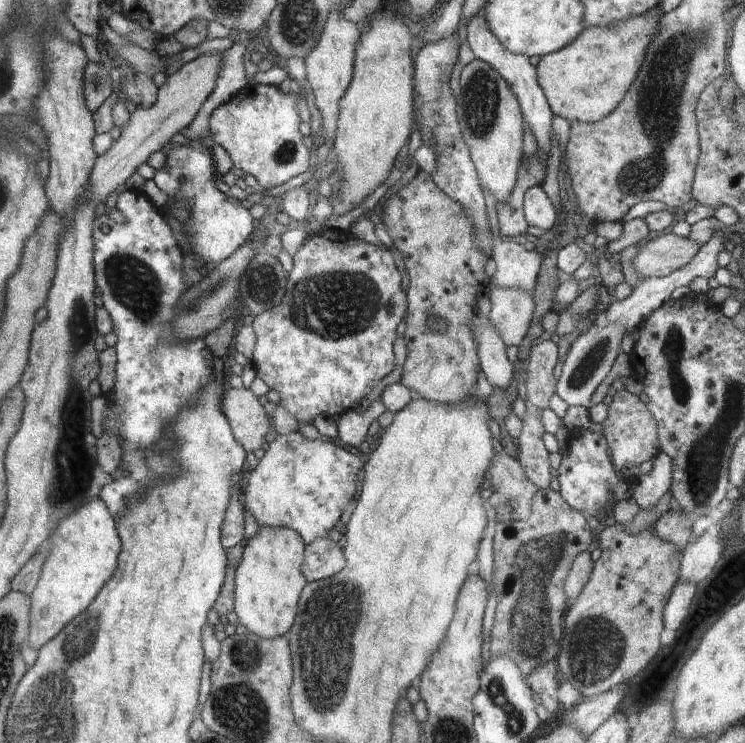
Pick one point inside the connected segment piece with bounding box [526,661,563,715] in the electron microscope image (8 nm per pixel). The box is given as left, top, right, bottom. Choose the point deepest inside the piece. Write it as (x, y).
(544, 684)

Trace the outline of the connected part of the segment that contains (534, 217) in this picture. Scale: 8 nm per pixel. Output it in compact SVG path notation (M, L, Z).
M541 185L530 187L524 198L525 219L530 226L550 231L557 223L557 214Z

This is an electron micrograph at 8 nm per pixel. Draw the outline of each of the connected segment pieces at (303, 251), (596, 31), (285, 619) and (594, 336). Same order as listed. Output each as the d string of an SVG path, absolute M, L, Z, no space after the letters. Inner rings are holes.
M322 229L318 233L309 235L300 250L293 256L293 268L287 276L286 284L288 287L282 300L274 308L257 314L251 326L256 335L255 347L251 356L256 376L268 386L269 390L278 392L279 404L286 408L298 422L312 423L314 418L320 414L328 418L337 418L346 411L356 410L360 401L364 400L376 386L378 378L382 380L388 376L388 366L392 366L392 370L394 370L392 344L396 340L396 326L404 318L404 312L406 312L407 294L400 290L400 272L396 270L390 250L386 250L385 246L380 248L375 244L370 244L354 236L350 231Z
M656 7L608 26L586 26L568 46L543 56L537 76L553 114L569 122L595 123L616 110L641 70L647 48L659 32L662 14Z
M260 527L257 533L252 535L245 545L238 566L235 568L235 612L238 622L245 626L248 631L265 639L276 638L287 634L293 626L296 618L298 601L307 580L302 576L302 554L304 543L300 542L300 535L294 529L288 527Z
M720 232L715 233L714 238L702 245L698 255L685 267L679 268L665 277L640 278L628 297L623 300L614 299L605 311L595 313L592 323L571 344L566 359L563 361L560 378L555 383L555 393L568 406L582 405L588 409L592 394L594 394L600 382L606 378L606 374L610 372L614 360L620 353L620 344L627 343L634 328L640 328L643 322L659 306L672 300L671 294L675 288L688 287L697 276L703 276L707 280L714 277L716 270L719 268L718 263L716 263L718 254L722 252L722 249L729 247L729 241L725 241L724 235Z

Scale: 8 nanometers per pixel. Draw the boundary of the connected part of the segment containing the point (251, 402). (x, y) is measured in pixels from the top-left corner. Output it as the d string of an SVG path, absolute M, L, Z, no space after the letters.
M229 389L223 399L223 411L232 425L233 435L246 452L260 454L270 422L256 395L250 389Z

